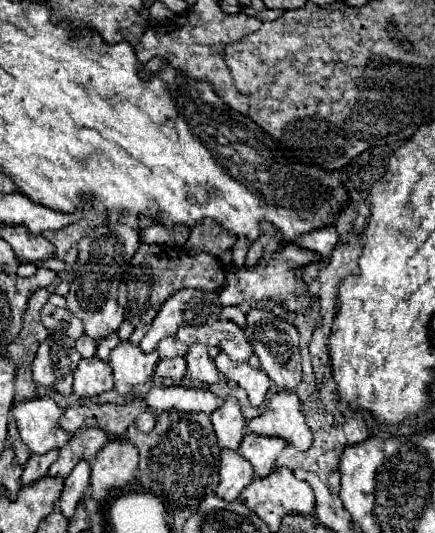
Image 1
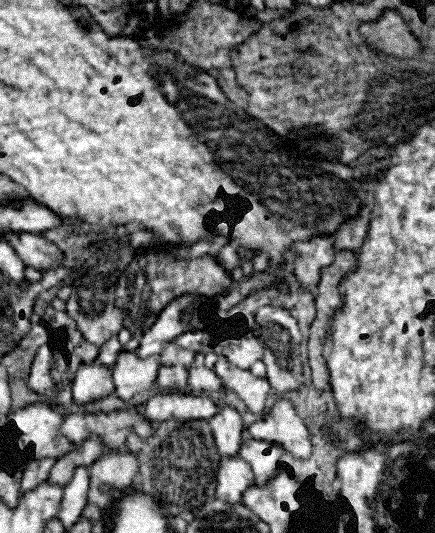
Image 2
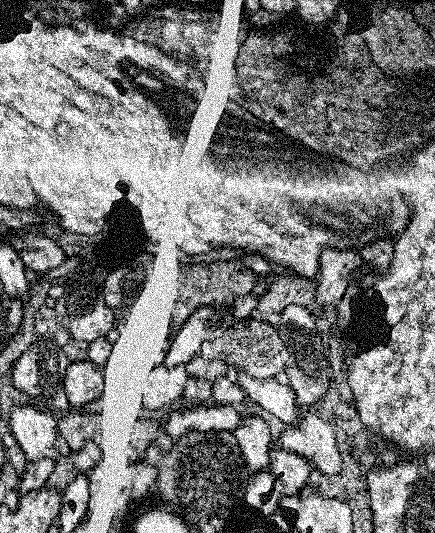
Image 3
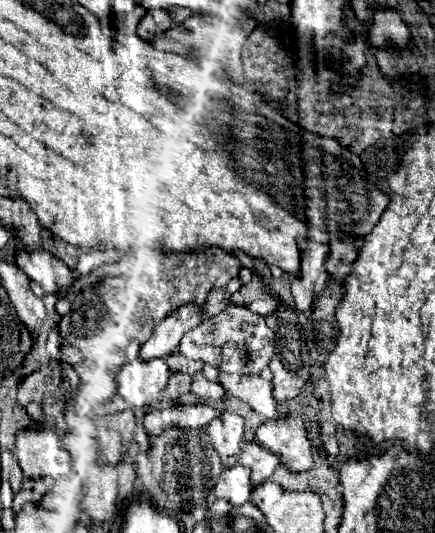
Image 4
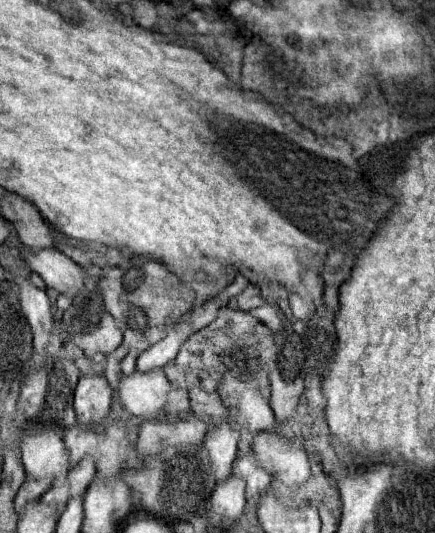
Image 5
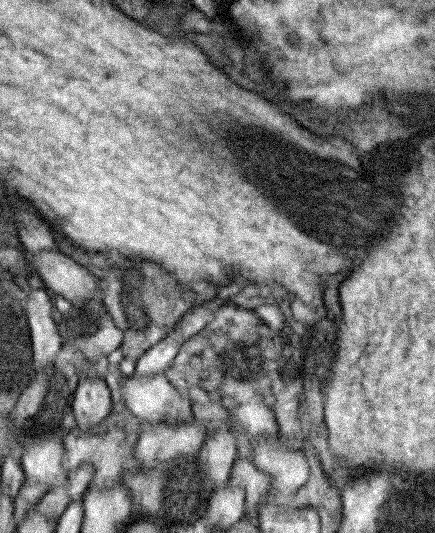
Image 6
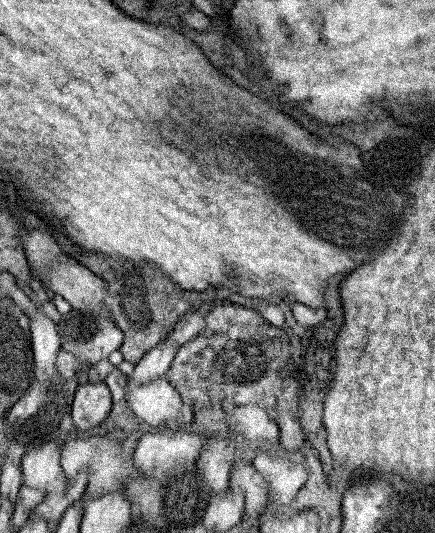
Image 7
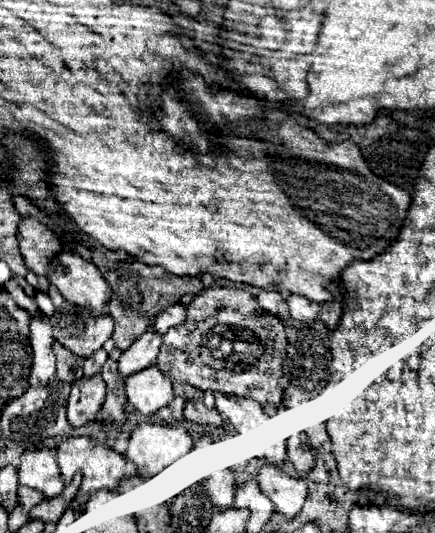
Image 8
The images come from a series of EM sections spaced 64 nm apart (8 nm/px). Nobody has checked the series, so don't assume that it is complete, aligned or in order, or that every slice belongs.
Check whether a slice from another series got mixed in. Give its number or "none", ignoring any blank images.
none

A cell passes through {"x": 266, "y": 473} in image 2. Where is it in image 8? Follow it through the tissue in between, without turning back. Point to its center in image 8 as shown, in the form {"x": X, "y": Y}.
{"x": 248, "y": 496}

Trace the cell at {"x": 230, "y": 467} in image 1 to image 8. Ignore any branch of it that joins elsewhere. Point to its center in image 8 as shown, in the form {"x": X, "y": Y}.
{"x": 225, "y": 529}

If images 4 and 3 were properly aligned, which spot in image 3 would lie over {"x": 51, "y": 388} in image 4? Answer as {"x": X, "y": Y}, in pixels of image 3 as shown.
{"x": 43, "y": 375}

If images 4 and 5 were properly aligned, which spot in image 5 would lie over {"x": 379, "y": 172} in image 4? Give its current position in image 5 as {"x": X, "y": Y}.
{"x": 376, "y": 179}

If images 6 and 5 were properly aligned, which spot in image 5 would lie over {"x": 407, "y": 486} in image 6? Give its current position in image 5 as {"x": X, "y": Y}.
{"x": 407, "y": 486}

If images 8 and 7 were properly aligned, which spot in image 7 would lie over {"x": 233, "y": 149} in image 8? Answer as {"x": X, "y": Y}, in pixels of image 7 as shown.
{"x": 240, "y": 159}

